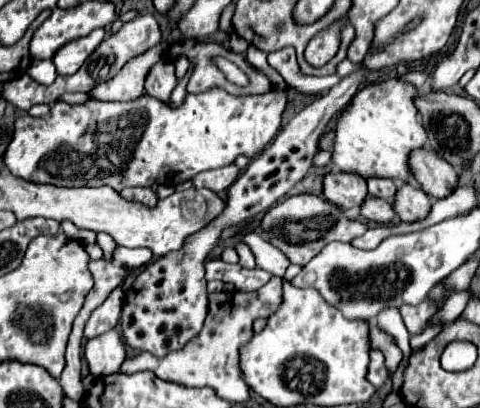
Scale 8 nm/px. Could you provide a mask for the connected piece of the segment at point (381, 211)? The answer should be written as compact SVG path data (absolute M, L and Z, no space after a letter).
M368 197L360 211L362 211L362 217L376 221L376 223L392 223L396 219L392 205L382 199L374 199L374 197Z

